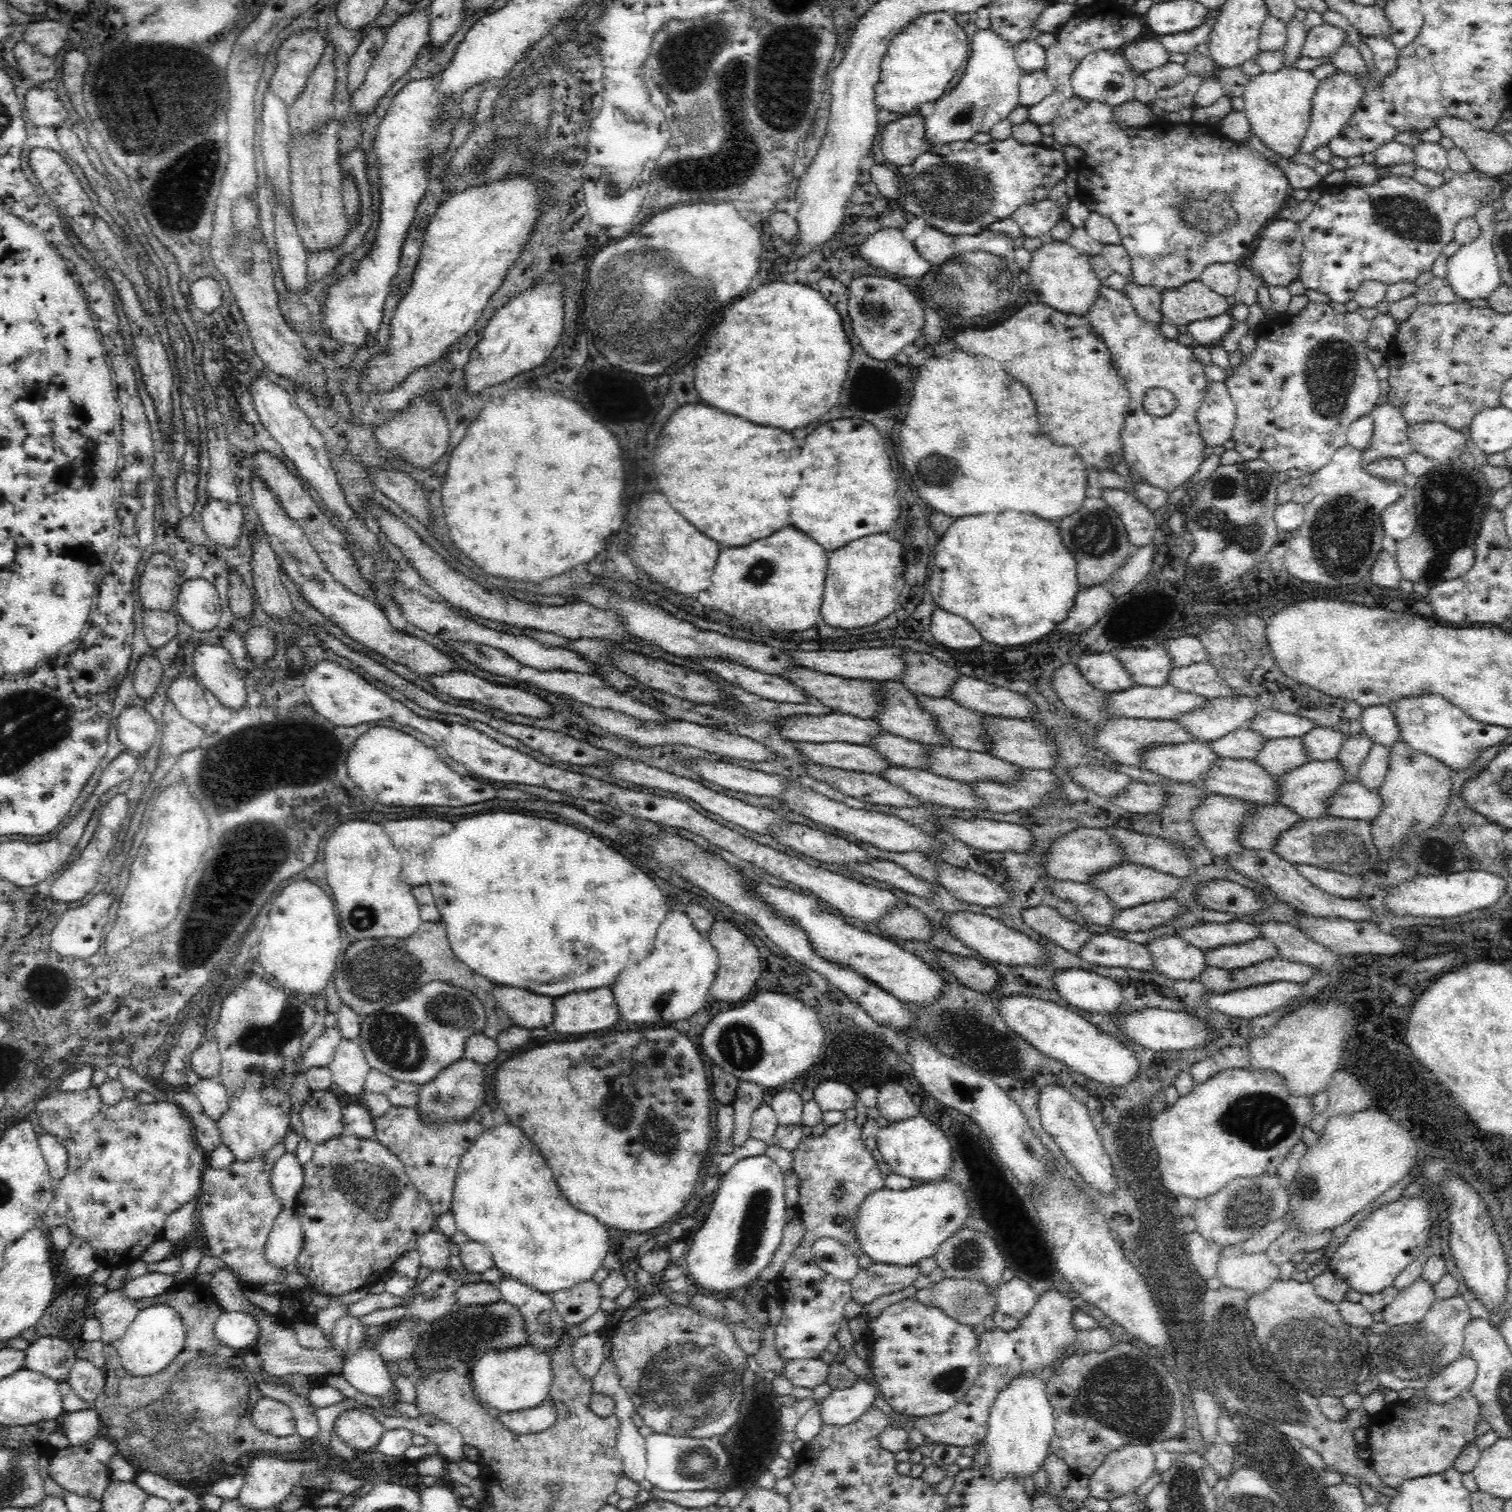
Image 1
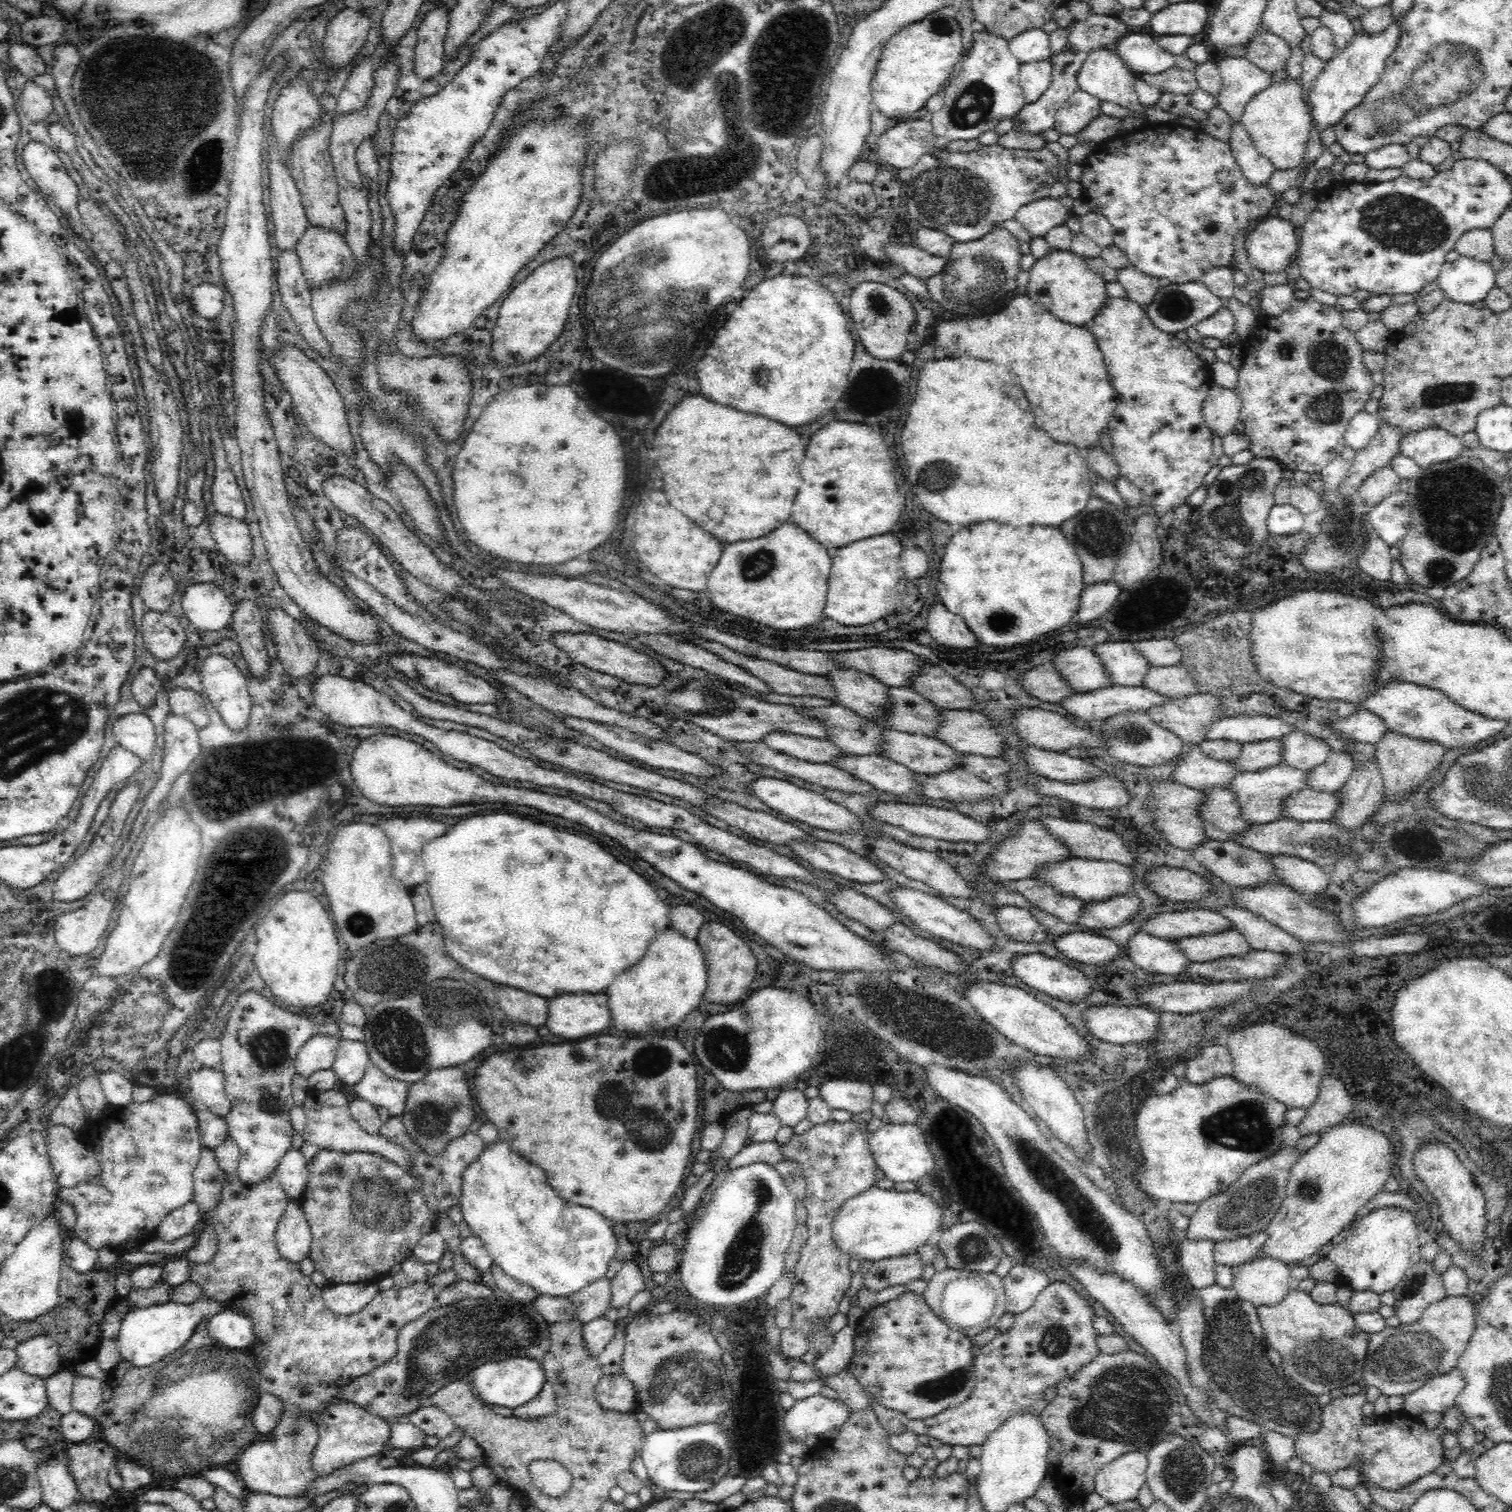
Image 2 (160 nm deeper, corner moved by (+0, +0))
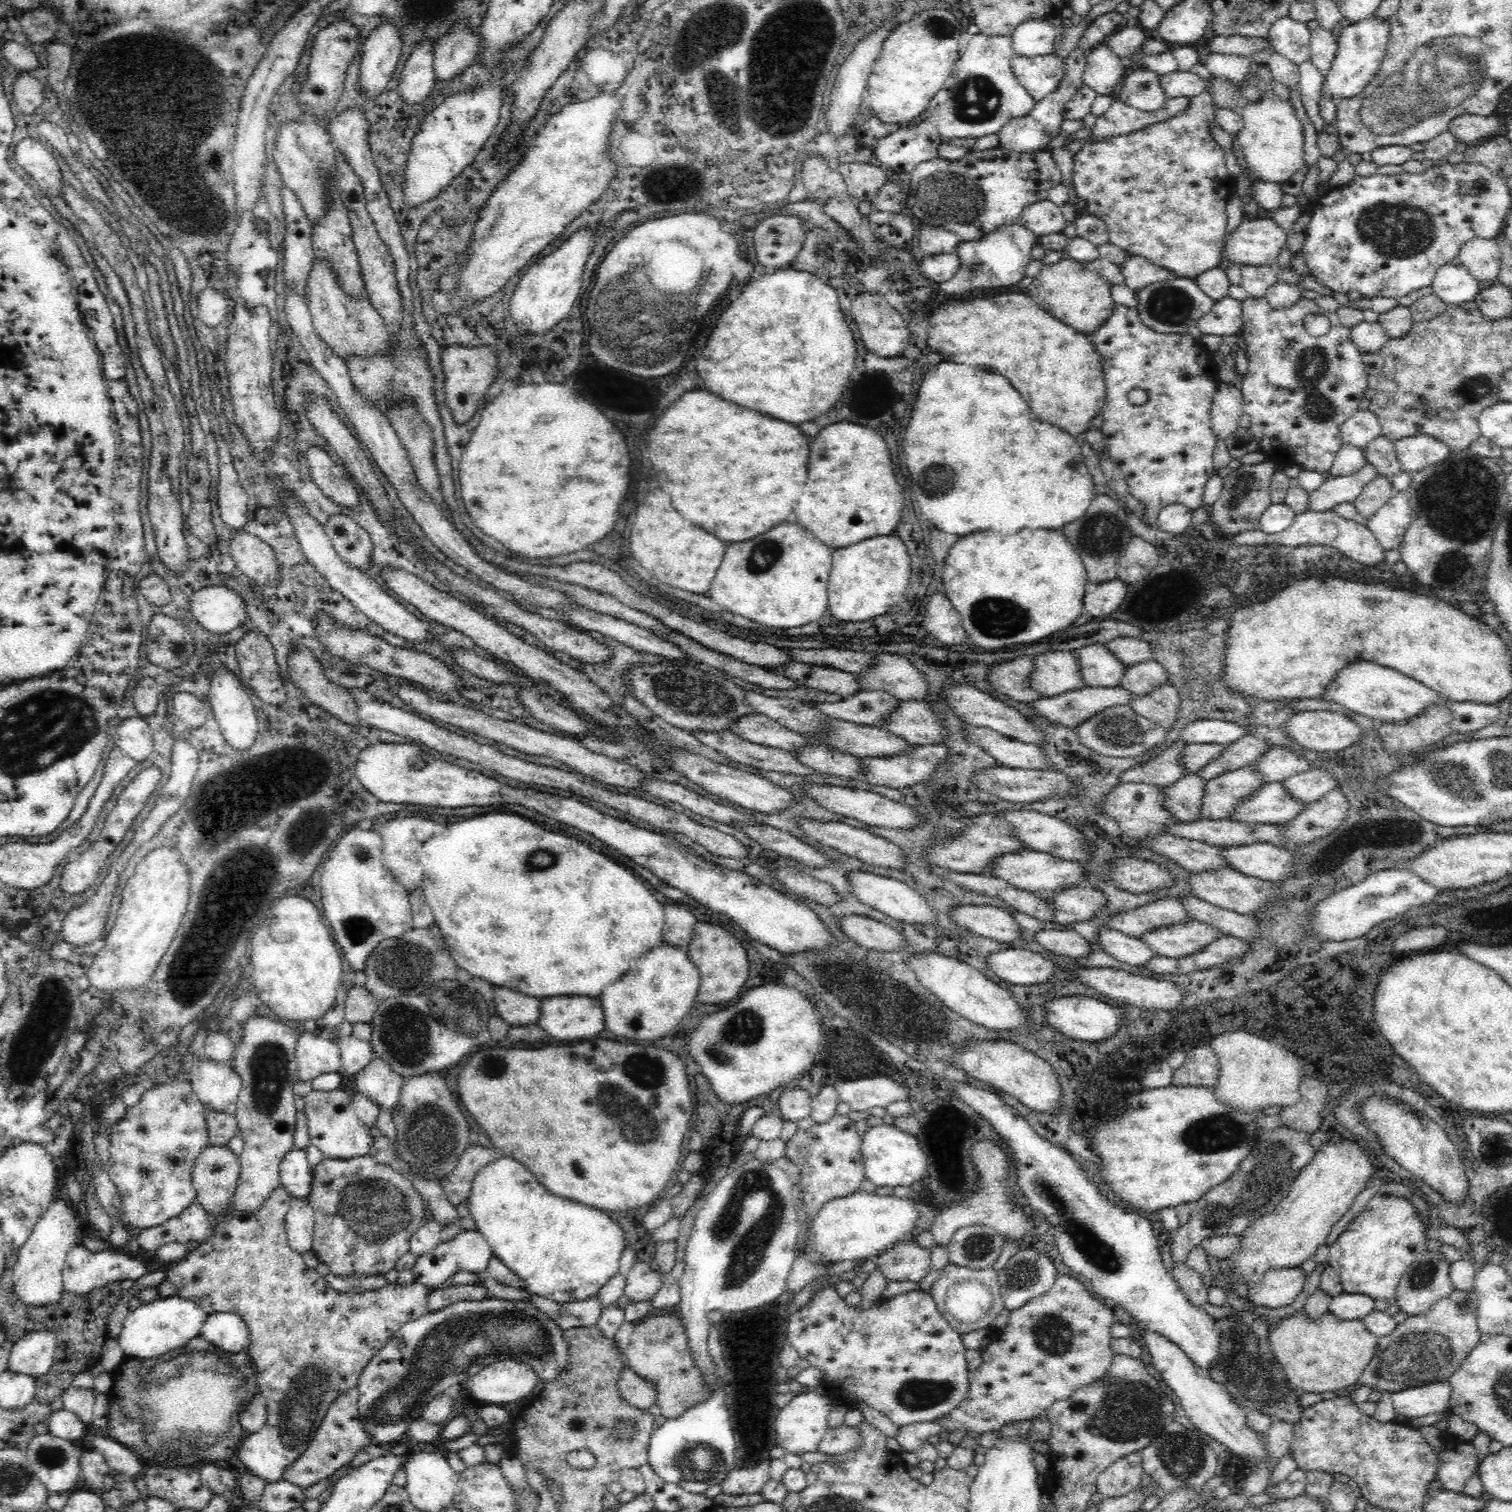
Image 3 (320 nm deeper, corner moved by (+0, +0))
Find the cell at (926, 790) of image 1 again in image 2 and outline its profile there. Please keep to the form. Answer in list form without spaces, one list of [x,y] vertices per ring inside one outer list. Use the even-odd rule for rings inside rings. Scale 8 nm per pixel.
[[[840,754],[830,765],[844,770],[854,779],[866,782],[878,791],[902,797],[915,794],[914,773],[904,765],[878,755]]]

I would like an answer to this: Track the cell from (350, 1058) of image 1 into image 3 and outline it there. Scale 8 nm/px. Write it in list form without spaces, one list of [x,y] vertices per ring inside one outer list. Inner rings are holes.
[[[353,1034],[340,1036],[336,1042],[341,1050],[342,1070],[352,1076],[360,1072],[360,1069],[375,1057],[369,1041],[360,1040]]]

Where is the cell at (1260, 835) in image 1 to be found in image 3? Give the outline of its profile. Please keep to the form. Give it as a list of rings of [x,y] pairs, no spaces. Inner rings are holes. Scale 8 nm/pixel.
[[[1186,773],[1176,778],[1170,786],[1158,787],[1163,796],[1163,810],[1180,822],[1198,820],[1202,797],[1204,797],[1206,781],[1196,776],[1196,773]]]

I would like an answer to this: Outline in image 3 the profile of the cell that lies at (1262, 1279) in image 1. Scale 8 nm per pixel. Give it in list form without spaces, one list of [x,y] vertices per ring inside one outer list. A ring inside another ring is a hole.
[[[1300,1265],[1269,1270],[1260,1284],[1249,1290],[1247,1300],[1270,1308],[1288,1307],[1303,1292],[1307,1276]]]

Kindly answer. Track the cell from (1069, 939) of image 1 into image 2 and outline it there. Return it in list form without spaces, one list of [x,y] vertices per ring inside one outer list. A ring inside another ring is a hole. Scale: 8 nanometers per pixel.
[[[1011,905],[997,907],[994,910],[996,925],[1005,936],[1018,942],[1044,942],[1046,932],[1030,911]]]

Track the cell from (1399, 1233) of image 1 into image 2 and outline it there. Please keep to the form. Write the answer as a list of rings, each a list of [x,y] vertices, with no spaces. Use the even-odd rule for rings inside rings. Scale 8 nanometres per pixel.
[[[1402,1207],[1373,1209],[1354,1223],[1352,1236],[1336,1244],[1338,1248],[1333,1246],[1326,1258],[1334,1263],[1338,1274],[1354,1292],[1370,1291],[1380,1295],[1393,1291],[1404,1274],[1421,1259],[1418,1229],[1416,1215]]]

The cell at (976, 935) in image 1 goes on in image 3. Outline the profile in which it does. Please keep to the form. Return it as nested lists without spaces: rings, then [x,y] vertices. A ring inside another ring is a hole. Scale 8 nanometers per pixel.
[[[849,871],[844,878],[847,878],[847,886],[851,889],[850,893],[854,897],[858,897],[858,901],[872,909],[876,909],[876,911],[880,911],[887,917],[892,917],[892,919],[900,922],[923,924],[924,926],[932,924],[936,920],[936,913],[926,903],[926,899],[922,899],[920,893],[912,890],[904,882],[863,871]]]

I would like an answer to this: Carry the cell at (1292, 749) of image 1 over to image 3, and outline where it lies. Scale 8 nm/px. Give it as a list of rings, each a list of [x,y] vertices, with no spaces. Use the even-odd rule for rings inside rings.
[[[1246,734],[1238,737],[1234,742],[1225,746],[1214,760],[1210,760],[1206,766],[1196,770],[1196,776],[1205,781],[1212,780],[1215,776],[1224,774],[1230,770],[1238,770],[1262,756],[1269,749],[1268,743],[1260,737]]]

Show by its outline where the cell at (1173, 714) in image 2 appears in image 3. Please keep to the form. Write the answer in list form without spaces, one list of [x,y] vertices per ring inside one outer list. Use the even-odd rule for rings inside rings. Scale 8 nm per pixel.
[[[1160,684],[1148,694],[1134,695],[1126,705],[1130,705],[1136,714],[1170,731],[1171,724],[1174,724],[1174,718],[1176,718],[1176,710],[1178,710],[1178,693],[1172,685]]]

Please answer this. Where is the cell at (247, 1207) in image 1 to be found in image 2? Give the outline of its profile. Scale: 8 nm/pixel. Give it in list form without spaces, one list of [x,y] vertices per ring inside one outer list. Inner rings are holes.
[[[238,1174],[229,1175],[220,1190],[219,1203],[216,1208],[212,1210],[211,1218],[208,1218],[208,1221],[212,1222],[212,1229],[216,1237],[216,1252],[214,1252],[214,1256],[208,1260],[206,1265],[194,1264],[188,1261],[191,1268],[188,1281],[200,1287],[201,1294],[199,1299],[207,1298],[208,1300],[214,1300],[223,1310],[234,1311],[242,1316],[246,1316],[252,1322],[256,1339],[255,1344],[252,1346],[254,1348],[253,1358],[259,1370],[259,1388],[261,1391],[256,1398],[255,1409],[252,1412],[252,1422],[255,1423],[256,1430],[260,1432],[260,1435],[263,1435],[263,1438],[260,1442],[255,1442],[252,1443],[252,1446],[248,1446],[235,1461],[238,1463],[239,1476],[241,1476],[241,1480],[244,1480],[247,1491],[282,1497],[292,1497],[296,1496],[296,1494],[300,1494],[308,1484],[312,1483],[313,1479],[317,1479],[315,1478],[315,1470],[311,1470],[312,1450],[315,1450],[315,1446],[318,1443],[319,1418],[323,1416],[323,1411],[328,1402],[337,1398],[344,1390],[344,1387],[347,1387],[353,1380],[356,1380],[359,1376],[374,1370],[376,1366],[380,1366],[384,1364],[384,1362],[392,1359],[397,1354],[397,1335],[400,1328],[408,1322],[417,1320],[420,1316],[426,1314],[426,1312],[435,1309],[435,1301],[437,1300],[437,1295],[434,1294],[434,1290],[427,1282],[412,1282],[407,1288],[398,1289],[394,1286],[389,1290],[379,1291],[378,1294],[374,1296],[374,1299],[358,1313],[345,1316],[334,1315],[334,1313],[326,1307],[326,1303],[324,1303],[323,1294],[325,1287],[318,1288],[318,1286],[313,1283],[310,1276],[302,1274],[300,1263],[290,1263],[277,1252],[275,1232],[278,1221],[282,1218],[289,1201],[290,1199],[286,1196],[283,1186],[276,1180],[274,1174],[272,1174],[270,1178],[266,1178],[264,1181],[260,1182],[259,1185],[252,1186],[244,1185],[244,1182],[240,1181],[240,1178],[238,1178]]]

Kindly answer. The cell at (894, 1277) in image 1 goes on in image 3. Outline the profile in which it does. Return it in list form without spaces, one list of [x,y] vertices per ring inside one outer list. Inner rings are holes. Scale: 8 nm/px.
[[[914,1241],[892,1246],[876,1258],[876,1263],[888,1281],[920,1283],[932,1272],[931,1251]]]

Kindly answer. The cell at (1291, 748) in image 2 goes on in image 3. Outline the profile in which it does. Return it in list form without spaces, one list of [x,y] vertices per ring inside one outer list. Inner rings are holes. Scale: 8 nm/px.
[[[1269,747],[1262,756],[1245,764],[1252,773],[1260,775],[1264,784],[1282,782],[1304,771],[1310,771],[1310,761],[1297,756],[1288,748]]]

